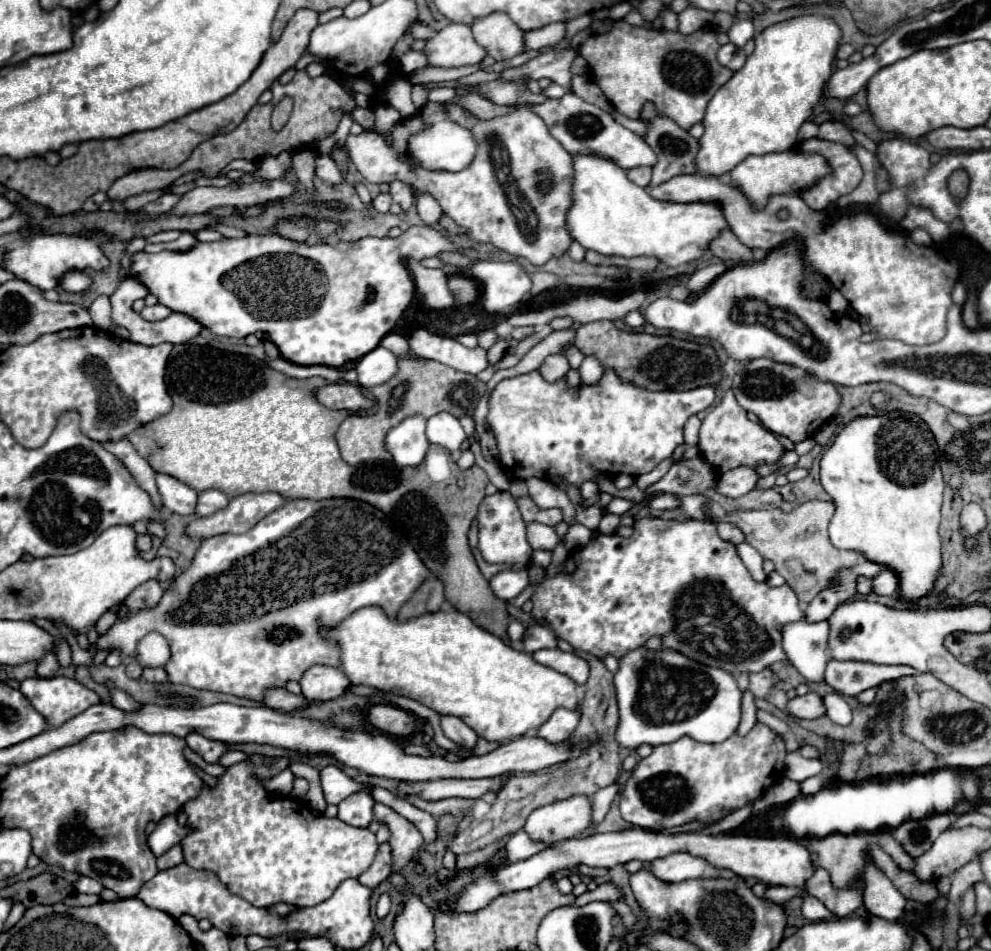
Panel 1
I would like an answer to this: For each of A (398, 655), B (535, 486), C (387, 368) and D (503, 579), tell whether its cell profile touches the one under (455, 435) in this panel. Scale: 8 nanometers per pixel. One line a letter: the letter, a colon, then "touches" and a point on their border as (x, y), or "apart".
A: apart
B: apart
C: apart
D: apart

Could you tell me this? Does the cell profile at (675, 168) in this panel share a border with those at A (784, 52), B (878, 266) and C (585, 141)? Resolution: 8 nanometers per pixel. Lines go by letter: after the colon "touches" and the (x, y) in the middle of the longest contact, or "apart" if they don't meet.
A: touches (696, 155)
B: touches (671, 178)
C: touches (652, 150)

